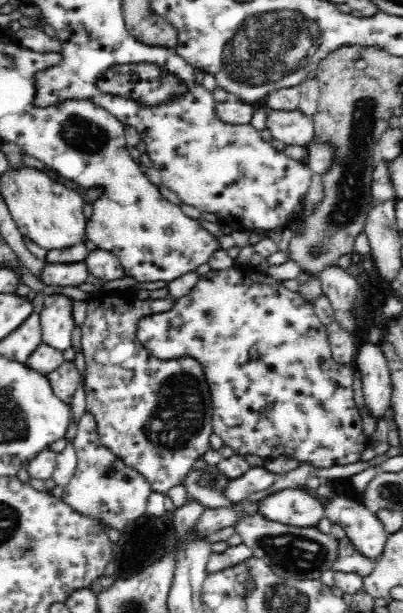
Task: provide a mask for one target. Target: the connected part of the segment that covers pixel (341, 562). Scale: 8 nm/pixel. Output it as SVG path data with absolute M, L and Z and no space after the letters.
M348 537L338 539L337 561L333 564L333 572L355 573L365 577L373 573L375 559L369 559L359 553Z

